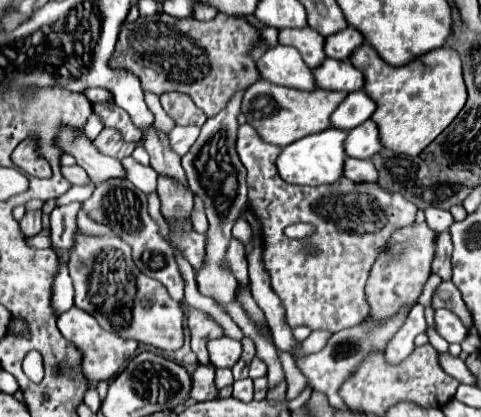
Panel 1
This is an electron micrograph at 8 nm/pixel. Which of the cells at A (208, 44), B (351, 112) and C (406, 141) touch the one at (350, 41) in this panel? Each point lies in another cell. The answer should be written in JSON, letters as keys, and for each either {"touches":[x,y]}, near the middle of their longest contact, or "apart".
{"A":"apart","B":"apart","C":{"touches":[356,50]}}

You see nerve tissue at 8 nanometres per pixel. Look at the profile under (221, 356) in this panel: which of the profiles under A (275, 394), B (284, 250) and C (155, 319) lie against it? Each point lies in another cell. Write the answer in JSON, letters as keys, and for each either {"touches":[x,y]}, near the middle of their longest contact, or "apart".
{"A":"apart","B":"apart","C":"apart"}

